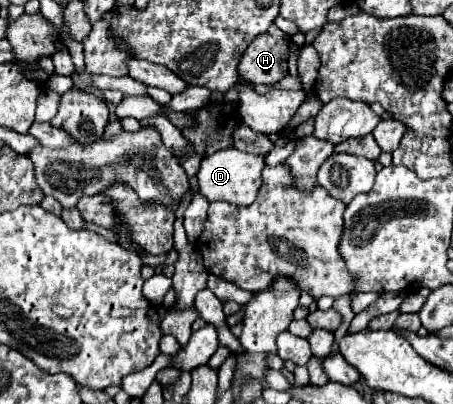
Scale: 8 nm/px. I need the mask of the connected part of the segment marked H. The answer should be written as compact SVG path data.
M270 26L244 50L238 64L238 76L252 84L266 86L274 86L276 82L280 82L286 76L284 72L288 68L288 42L288 34L284 34L276 26Z

